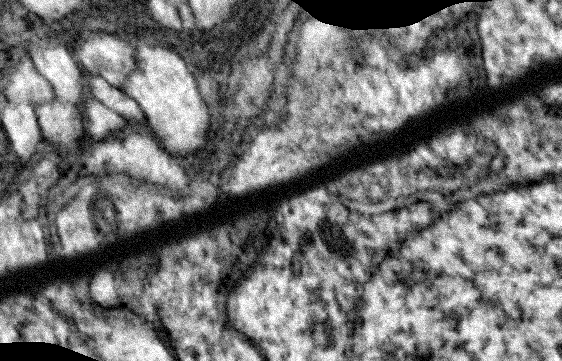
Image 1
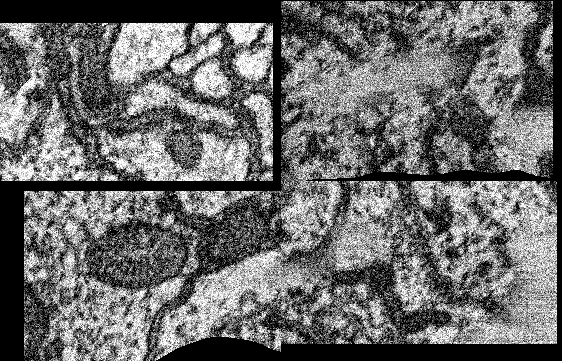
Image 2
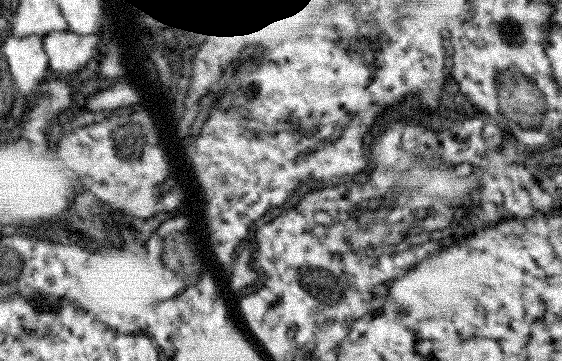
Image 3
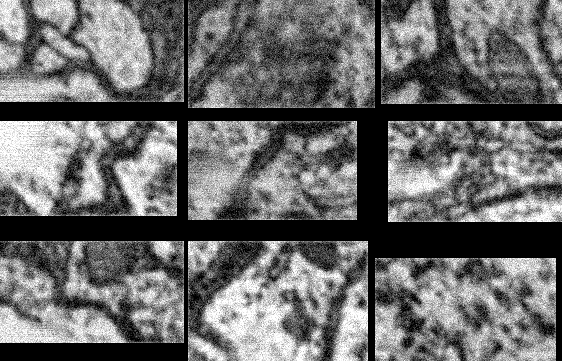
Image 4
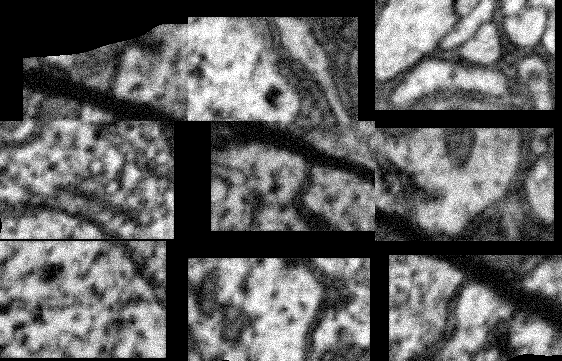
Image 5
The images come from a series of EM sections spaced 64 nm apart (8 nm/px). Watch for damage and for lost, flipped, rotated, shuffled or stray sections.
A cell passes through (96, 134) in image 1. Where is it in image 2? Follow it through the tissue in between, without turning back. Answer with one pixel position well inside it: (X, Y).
(210, 81)

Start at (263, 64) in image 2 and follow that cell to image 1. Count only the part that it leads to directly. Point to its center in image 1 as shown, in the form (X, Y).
(62, 129)

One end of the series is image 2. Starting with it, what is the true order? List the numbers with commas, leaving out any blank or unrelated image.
2, 5, 3, 4, 1

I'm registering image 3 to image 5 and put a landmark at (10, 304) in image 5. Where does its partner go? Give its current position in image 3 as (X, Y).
(538, 311)

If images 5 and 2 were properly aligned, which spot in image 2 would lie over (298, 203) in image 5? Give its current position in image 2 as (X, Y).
(535, 44)

